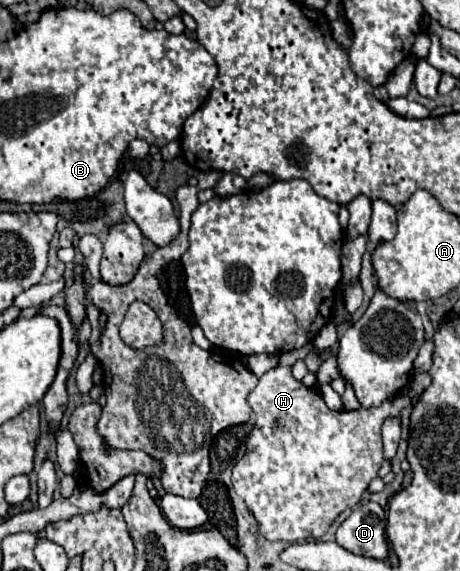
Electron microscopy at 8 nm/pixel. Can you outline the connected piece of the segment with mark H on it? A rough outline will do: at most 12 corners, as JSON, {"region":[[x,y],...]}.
{"region":[[290,366],[248,394],[232,468],[264,538],[322,538],[410,398],[334,412]]}

